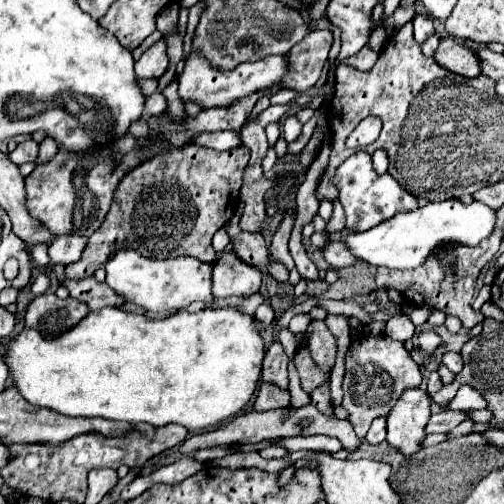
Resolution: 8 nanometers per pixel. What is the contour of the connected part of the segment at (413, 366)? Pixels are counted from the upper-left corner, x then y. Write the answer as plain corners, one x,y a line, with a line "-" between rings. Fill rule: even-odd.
385,333
379,335
365,335
359,337
359,345
345,353
345,375
343,375
343,407
349,413
349,421
357,433
357,437
365,437
369,425
377,417
387,417
389,409
397,403
397,397
409,387
421,385
421,371
419,365
411,359
409,351
403,347
401,341
387,337

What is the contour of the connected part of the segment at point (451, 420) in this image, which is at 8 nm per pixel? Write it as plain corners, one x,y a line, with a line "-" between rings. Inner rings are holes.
441,411
441,413
435,413
435,415
431,415
431,419
429,419
427,427
425,427
425,433
427,435
431,435
431,433
447,433
465,419
467,419
465,411

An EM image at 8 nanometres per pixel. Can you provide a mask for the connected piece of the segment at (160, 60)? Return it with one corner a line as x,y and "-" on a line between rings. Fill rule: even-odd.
157,41
155,45
151,45
141,59
135,63
135,73
141,77
149,77
149,79
159,79
169,67
169,59
165,55
165,41

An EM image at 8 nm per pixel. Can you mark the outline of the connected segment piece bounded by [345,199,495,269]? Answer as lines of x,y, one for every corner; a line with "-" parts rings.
447,199
439,203
427,203
425,207
419,207
417,211
409,213
397,213
391,221
383,221
377,227
371,227
363,233
349,233
345,239
347,249
351,255
359,261
365,261
375,267
389,267
389,269
415,269
429,257
429,253
445,243
445,241
457,241
463,245
477,245
489,233
493,231
495,211
487,205
471,203
463,205
457,199

